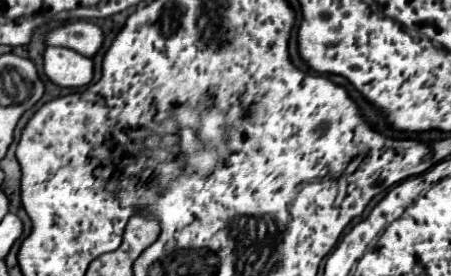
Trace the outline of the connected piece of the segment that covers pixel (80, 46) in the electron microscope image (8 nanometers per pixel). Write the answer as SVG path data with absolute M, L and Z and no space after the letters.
M73 21L51 29L45 35L45 45L61 45L85 57L93 57L101 47L103 31L89 21Z

